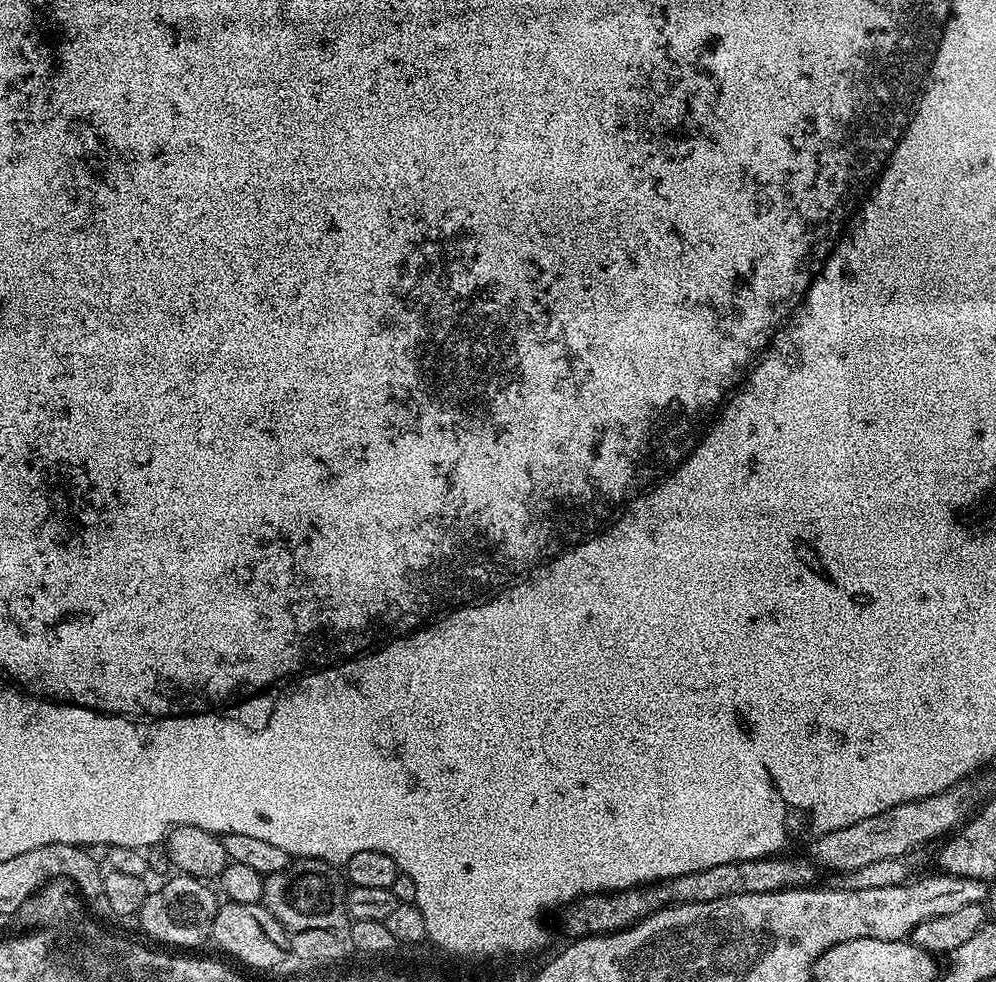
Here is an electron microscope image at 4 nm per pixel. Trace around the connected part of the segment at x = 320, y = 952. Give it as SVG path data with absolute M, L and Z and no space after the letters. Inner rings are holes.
M301 859L293 863L286 872L275 872L272 876L264 878L264 907L282 922L282 926L288 932L290 941L290 952L293 957L305 960L308 964L336 964L339 960L344 960L348 955L353 955L354 941L351 938L351 928L353 919L348 912L348 902L346 899L346 880L340 876L333 865L325 860Z

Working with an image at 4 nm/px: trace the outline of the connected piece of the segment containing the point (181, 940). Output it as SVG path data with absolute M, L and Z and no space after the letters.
M183 874L173 875L173 880L168 880L160 889L149 891L145 896L142 906L138 913L140 919L140 928L152 940L157 940L160 944L177 944L175 946L180 950L196 950L203 940L209 939L212 923L216 917L218 899L211 892L209 885L205 881L198 880L194 876L185 876Z

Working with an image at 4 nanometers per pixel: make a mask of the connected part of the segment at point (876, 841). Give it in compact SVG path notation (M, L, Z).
M968 782L955 784L953 788L933 796L911 800L890 810L882 810L874 814L874 818L862 818L862 822L854 822L854 826L842 826L842 830L830 830L821 836L811 837L807 841L807 859L811 860L817 869L830 868L834 874L847 874L862 866L868 866L870 862L905 857L911 848L926 844L938 836L945 837L965 823L973 811L972 803L975 800L976 792Z

